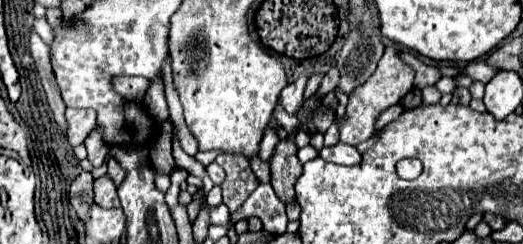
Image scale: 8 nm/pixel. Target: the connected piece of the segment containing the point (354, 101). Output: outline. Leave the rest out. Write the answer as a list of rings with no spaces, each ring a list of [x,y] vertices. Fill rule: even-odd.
[[[393,45],[385,47],[385,55],[381,57],[375,73],[355,89],[355,93],[349,97],[347,103],[347,117],[341,123],[341,141],[349,143],[349,145],[357,145],[361,141],[367,141],[375,129],[375,119],[379,117],[379,113],[383,113],[385,109],[389,109],[391,105],[397,105],[399,99],[413,89],[413,77],[415,71],[413,67],[409,67],[407,63],[403,63],[401,59],[401,51]]]

